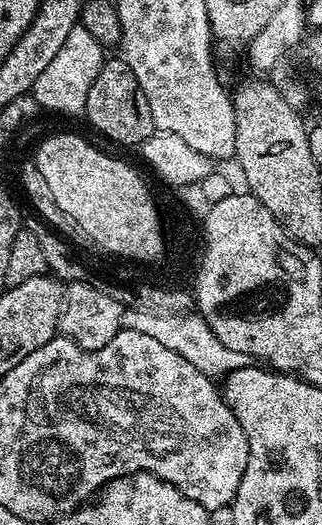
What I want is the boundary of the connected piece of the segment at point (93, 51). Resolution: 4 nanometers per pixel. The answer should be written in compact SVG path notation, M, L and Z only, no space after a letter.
M77 25L69 32L61 49L53 56L53 61L45 68L34 82L32 95L36 98L40 109L51 110L67 116L81 116L85 113L87 93L93 80L97 78L99 70L105 61L105 50L88 31Z

